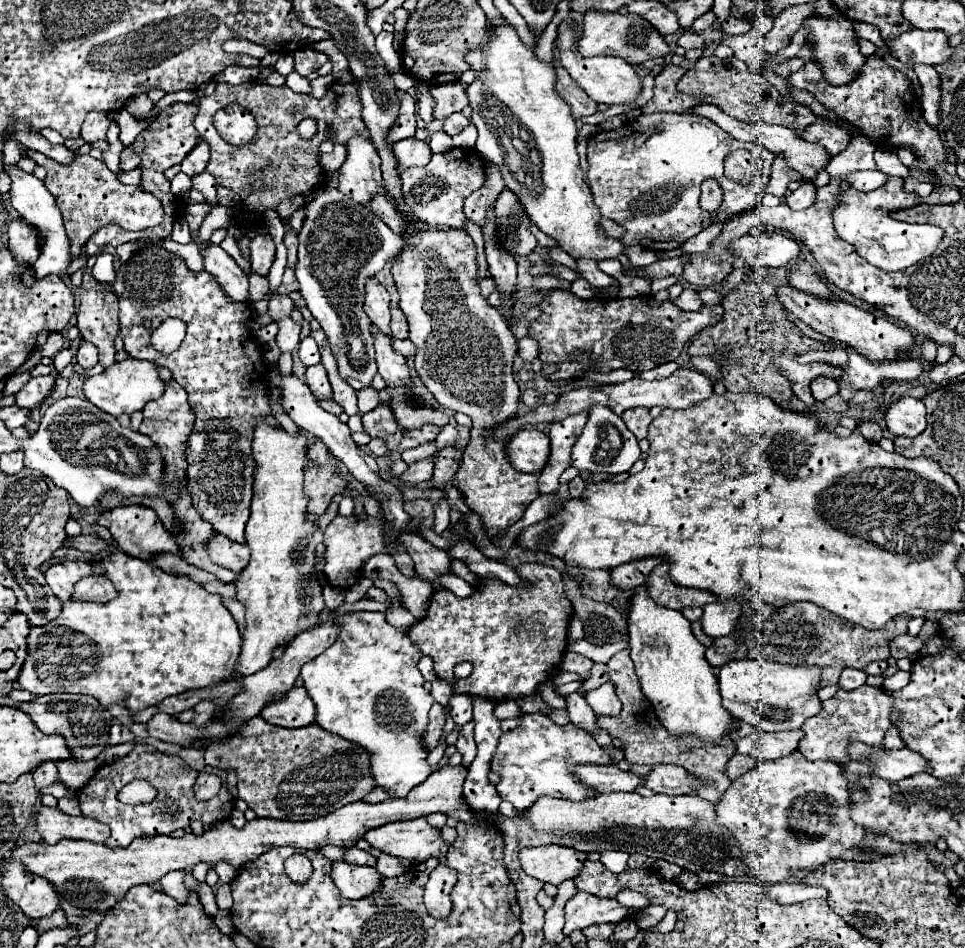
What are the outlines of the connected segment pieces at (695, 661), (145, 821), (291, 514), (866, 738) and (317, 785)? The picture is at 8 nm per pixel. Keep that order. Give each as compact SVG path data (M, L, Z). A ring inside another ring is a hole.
M646 585L632 591L632 607L628 607L626 621L630 657L634 661L642 693L650 699L662 725L672 735L696 733L704 741L718 741L726 735L732 717L720 703L718 679L704 657L706 647L690 629L690 621L676 609L656 605L648 595Z
M138 745L126 757L110 765L100 765L96 775L78 791L78 801L84 817L98 819L110 825L112 835L108 837L108 847L126 847L138 835L172 835L176 829L188 829L192 821L202 821L212 825L230 817L234 809L234 797L222 785L220 793L210 801L196 801L192 787L198 777L198 771L188 767L182 757L160 753L151 745ZM134 779L144 779L158 791L152 803L142 805L124 805L116 799L116 793L122 785L128 785Z
M260 423L254 429L252 441L252 455L256 459L256 473L254 473L254 497L252 497L252 515L246 525L246 545L250 547L250 561L244 571L234 581L236 597L240 603L246 605L246 631L244 643L240 653L240 675L252 675L254 671L264 669L272 659L272 649L278 645L288 645L300 631L316 627L318 613L324 609L322 589L318 583L310 579L312 563L314 563L314 549L322 543L322 533L314 527L312 521L306 519L306 495L302 493L304 481L304 457L306 457L306 437L302 433L286 433L284 429L274 429L266 423Z
M864 685L854 691L844 691L840 689L834 697L824 701L824 709L820 715L808 719L802 727L804 737L800 739L798 751L808 759L808 761L820 761L828 759L834 763L840 763L842 775L848 781L850 787L856 787L860 777L864 775L874 775L872 767L866 761L852 761L848 747L850 743L862 741L870 747L880 747L884 749L884 735L888 733L894 723L890 721L890 715L894 713L892 707L892 695L884 687L872 687Z
M260 715L252 717L242 729L226 739L220 739L204 749L206 765L216 765L218 769L236 769L238 773L238 797L248 803L248 807L258 817L268 819L284 819L284 821L310 821L324 817L346 803L362 801L374 787L370 755L364 747L356 747L356 743L348 743L346 739L338 739L330 731L324 731L318 723L310 723L308 727L286 729L278 725L266 723Z

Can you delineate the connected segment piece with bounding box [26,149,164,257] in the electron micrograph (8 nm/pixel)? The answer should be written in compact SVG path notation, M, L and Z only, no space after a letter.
M28 149L26 153L38 165L44 165L48 171L44 185L50 189L50 193L56 199L56 205L62 211L64 227L72 245L70 249L72 257L78 257L82 251L82 245L90 239L90 235L96 233L106 223L118 223L128 231L140 231L162 223L162 215L164 215L162 203L152 193L140 191L136 185L122 185L102 160L97 160L90 155L76 156L70 167L64 167L38 151Z

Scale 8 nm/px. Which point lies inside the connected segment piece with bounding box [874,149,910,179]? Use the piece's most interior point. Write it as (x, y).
(887, 162)

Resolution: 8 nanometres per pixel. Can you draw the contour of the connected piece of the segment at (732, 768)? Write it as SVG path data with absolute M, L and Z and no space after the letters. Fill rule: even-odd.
M734 755L730 761L728 761L728 765L726 765L726 773L728 773L728 777L730 779L738 779L740 775L744 775L744 773L748 773L750 769L754 769L758 763L750 757L750 755Z

